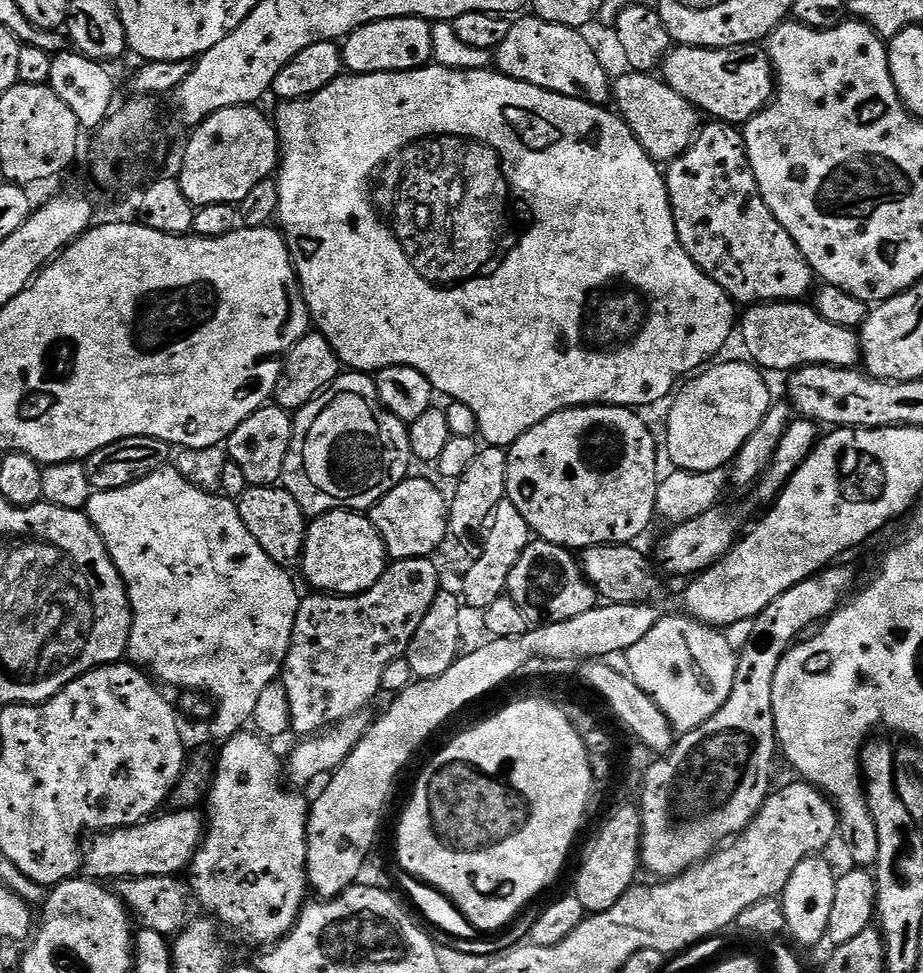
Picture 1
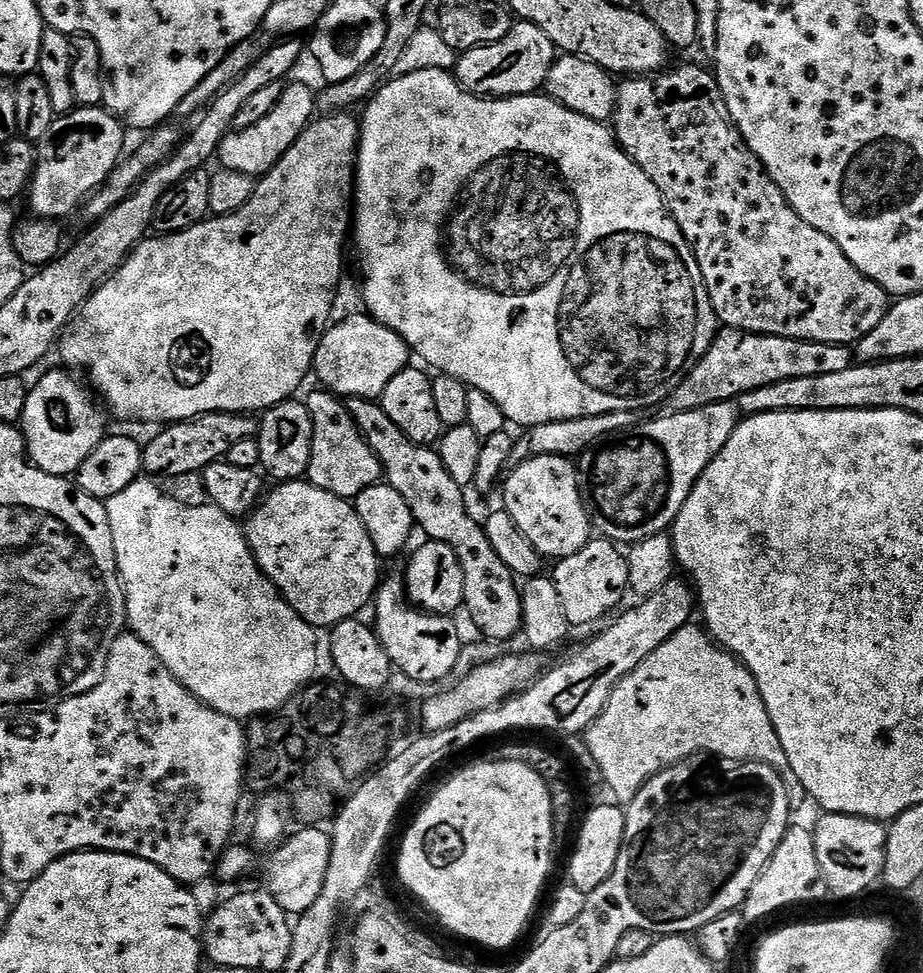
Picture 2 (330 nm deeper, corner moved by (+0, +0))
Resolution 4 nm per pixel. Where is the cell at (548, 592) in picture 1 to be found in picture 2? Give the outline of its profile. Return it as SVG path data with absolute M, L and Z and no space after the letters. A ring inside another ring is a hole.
M593 538L578 554L570 554L551 569L554 586L562 597L569 625L592 624L603 618L607 612L615 613L624 600L628 586L628 557L613 541ZM620 551L620 552L619 552ZM617 607L617 608L616 608ZM616 608L616 609L615 609Z

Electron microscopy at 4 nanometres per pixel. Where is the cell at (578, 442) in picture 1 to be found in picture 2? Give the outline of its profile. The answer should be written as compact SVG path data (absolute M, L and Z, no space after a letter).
M532 456L526 462L515 465L507 473L502 484L502 492L503 488L503 511L508 512L510 518L514 518L518 530L528 539L530 546L534 546L534 550L540 552L541 557L548 559L549 556L552 562L559 562L570 554L578 554L578 550L585 548L589 540L593 539L594 529L588 520L588 511L584 509L584 503L580 501L578 468L569 457Z

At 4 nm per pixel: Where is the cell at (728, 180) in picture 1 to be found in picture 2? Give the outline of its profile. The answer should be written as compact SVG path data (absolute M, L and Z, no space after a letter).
M684 64L673 72L668 71L625 79L616 93L616 110L610 124L614 129L617 144L643 170L646 178L650 178L650 182L658 186L664 205L668 207L668 213L674 218L678 230L682 230L698 262L698 270L702 270L702 282L706 286L706 294L710 298L710 306L714 310L717 321L725 328L763 336L854 346L862 337L870 334L870 330L874 330L874 326L878 326L878 322L882 322L882 318L888 313L889 293L885 292L882 286L878 286L878 282L866 278L866 274L862 274L862 270L858 270L858 266L854 266L854 262L850 262L850 258L842 254L838 242L826 238L822 230L814 230L814 226L810 226L810 222L803 220L788 204L788 199L782 194L782 190L778 190L775 182L768 177L768 172L762 166L760 159L748 149L748 143L742 138L740 129L732 123L732 117L728 115L728 107L722 98L715 75L709 69L707 72L706 69L695 68L692 64Z

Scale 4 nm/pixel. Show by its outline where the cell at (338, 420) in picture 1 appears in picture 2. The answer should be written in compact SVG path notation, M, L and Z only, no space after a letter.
M327 390L319 391L306 397L310 418L314 422L314 442L306 479L309 484L352 502L362 490L381 483L382 469L374 450L370 450L366 438L348 413L347 403Z

